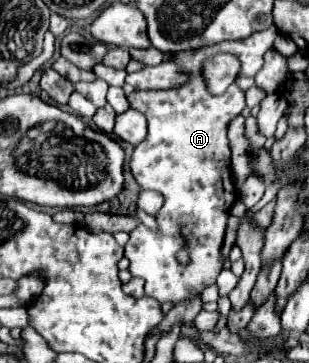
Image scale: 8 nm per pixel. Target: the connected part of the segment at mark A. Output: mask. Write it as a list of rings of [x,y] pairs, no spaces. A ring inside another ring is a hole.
[[[269,27],[247,39],[223,41],[195,51],[177,53],[173,55],[173,61],[181,63],[183,71],[189,71],[189,83],[175,89],[133,91],[127,95],[129,105],[141,111],[149,123],[145,141],[135,147],[131,157],[131,171],[141,189],[159,191],[165,197],[165,205],[157,213],[159,231],[137,225],[129,233],[125,257],[131,261],[131,275],[145,279],[145,295],[159,303],[179,303],[215,283],[223,265],[219,251],[225,237],[227,211],[237,199],[229,167],[231,151],[227,125],[245,109],[245,93],[237,85],[231,85],[223,95],[211,95],[201,75],[203,63],[219,51],[239,51],[239,75],[255,75],[263,65],[265,51],[273,47],[275,37],[277,29]],[[183,245],[191,247],[189,265],[179,265],[177,261],[177,251]]]

